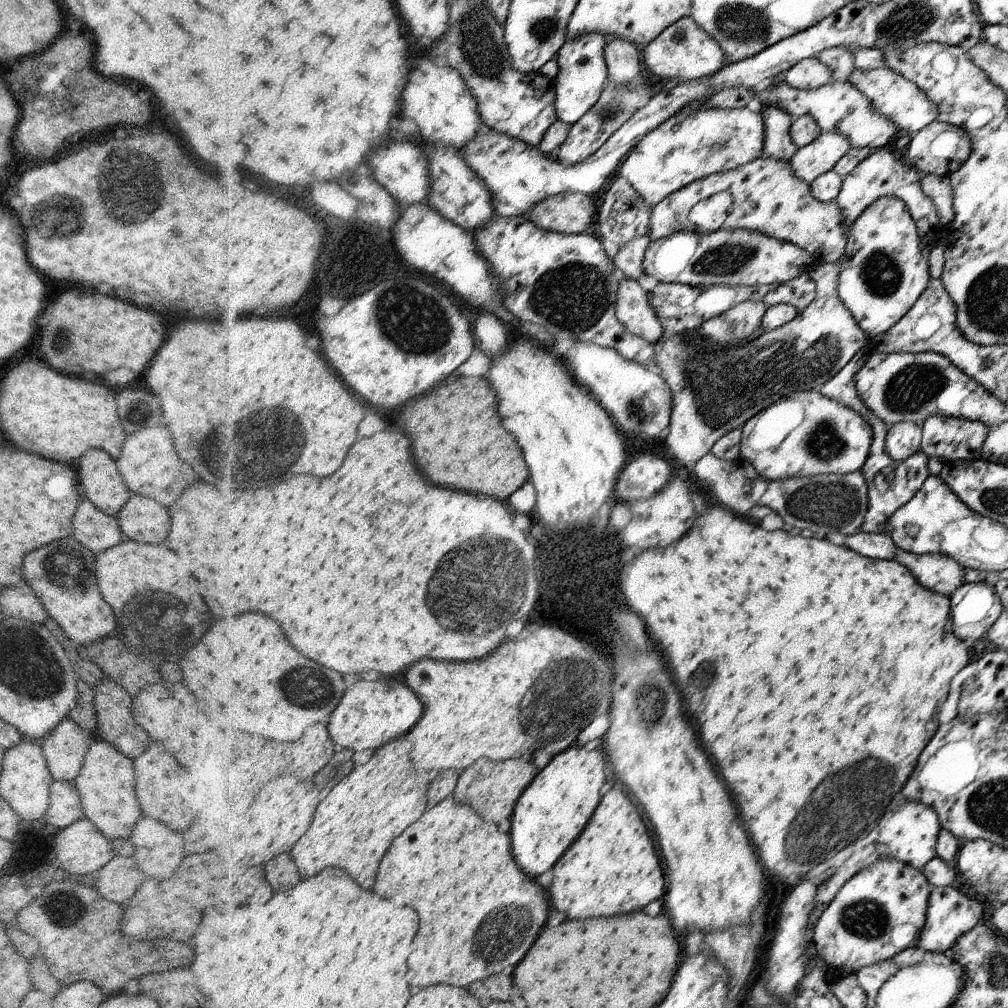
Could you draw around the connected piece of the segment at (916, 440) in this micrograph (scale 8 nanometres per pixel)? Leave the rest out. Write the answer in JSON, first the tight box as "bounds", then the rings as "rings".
{"bounds":[885,421,921,461],"rings":[[[901,421],[888,430],[885,452],[896,461],[904,461],[921,451],[921,426],[911,421]]]}

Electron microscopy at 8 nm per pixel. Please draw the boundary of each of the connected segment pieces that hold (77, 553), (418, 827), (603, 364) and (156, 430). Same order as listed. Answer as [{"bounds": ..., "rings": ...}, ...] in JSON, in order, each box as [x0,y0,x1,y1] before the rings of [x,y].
[{"bounds":[23,535,116,646],"rings":[[[72,535],[33,550],[23,558],[26,584],[36,593],[49,617],[54,619],[62,627],[66,637],[78,646],[90,645],[103,640],[113,632],[116,625],[113,608],[104,600],[97,583],[95,575],[96,558],[97,556],[91,550],[80,544]]]},{"bounds":[378,796,552,991],"rings":[[[453,796],[436,808],[429,808],[416,824],[395,840],[382,861],[379,876],[378,896],[386,896],[386,900],[400,906],[424,900],[420,908],[424,908],[428,920],[420,920],[420,936],[416,936],[414,948],[420,952],[417,991],[442,983],[469,989],[474,982],[498,975],[507,966],[518,966],[530,951],[538,932],[547,924],[552,909],[548,891],[516,864],[510,836],[500,832],[498,826],[488,824],[471,804],[460,804]]]},{"bounds":[559,341,673,436],"rings":[[[583,341],[560,345],[559,350],[560,358],[572,376],[596,396],[596,401],[611,414],[620,431],[625,434],[644,432],[648,436],[656,436],[662,428],[668,426],[668,420],[671,420],[670,408],[673,408],[673,394],[656,368],[622,357],[615,349]]]},{"bounds":[115,423,200,508],"rings":[[[162,423],[128,434],[120,456],[115,461],[124,482],[135,495],[153,498],[167,508],[200,480],[196,470],[178,456],[171,432]]]}]

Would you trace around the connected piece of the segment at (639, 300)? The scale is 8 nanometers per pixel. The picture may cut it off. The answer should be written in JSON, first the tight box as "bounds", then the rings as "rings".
{"bounds":[616,278,666,344],"rings":[[[622,278],[619,284],[616,313],[628,333],[652,344],[666,334],[649,302],[649,293],[633,279]]]}

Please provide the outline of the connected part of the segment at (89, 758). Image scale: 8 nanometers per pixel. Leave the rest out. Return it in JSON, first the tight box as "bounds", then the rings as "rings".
{"bounds":[74,738,142,840],"rings":[[[96,738],[86,754],[78,777],[74,780],[83,807],[83,817],[88,818],[110,840],[130,838],[136,822],[142,816],[135,794],[133,767],[132,759],[112,744]]]}

